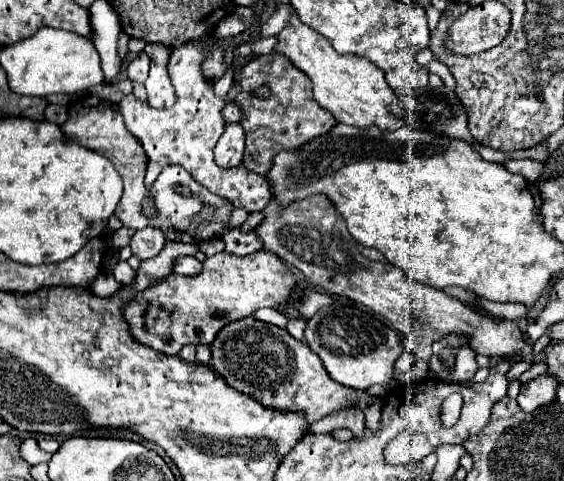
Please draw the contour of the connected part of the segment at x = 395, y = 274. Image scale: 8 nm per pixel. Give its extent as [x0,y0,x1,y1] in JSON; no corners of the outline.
[256,196,532,360]

